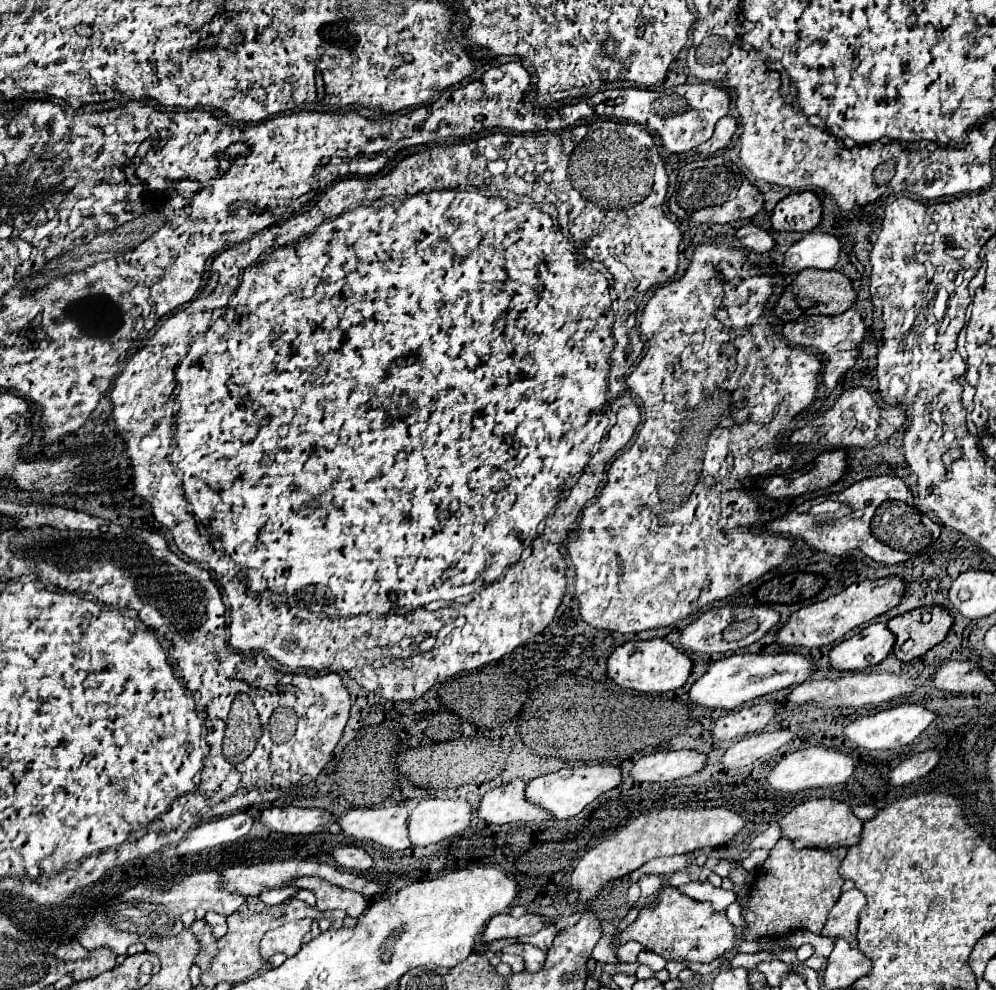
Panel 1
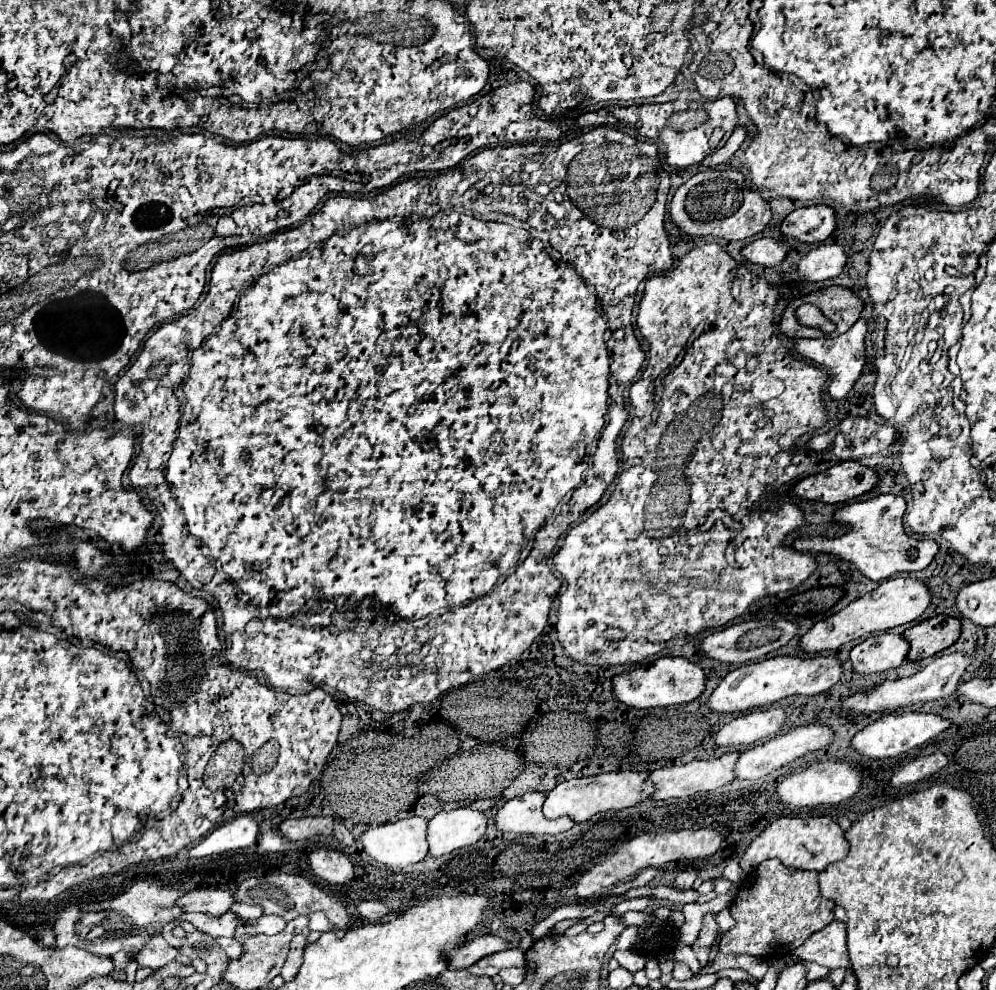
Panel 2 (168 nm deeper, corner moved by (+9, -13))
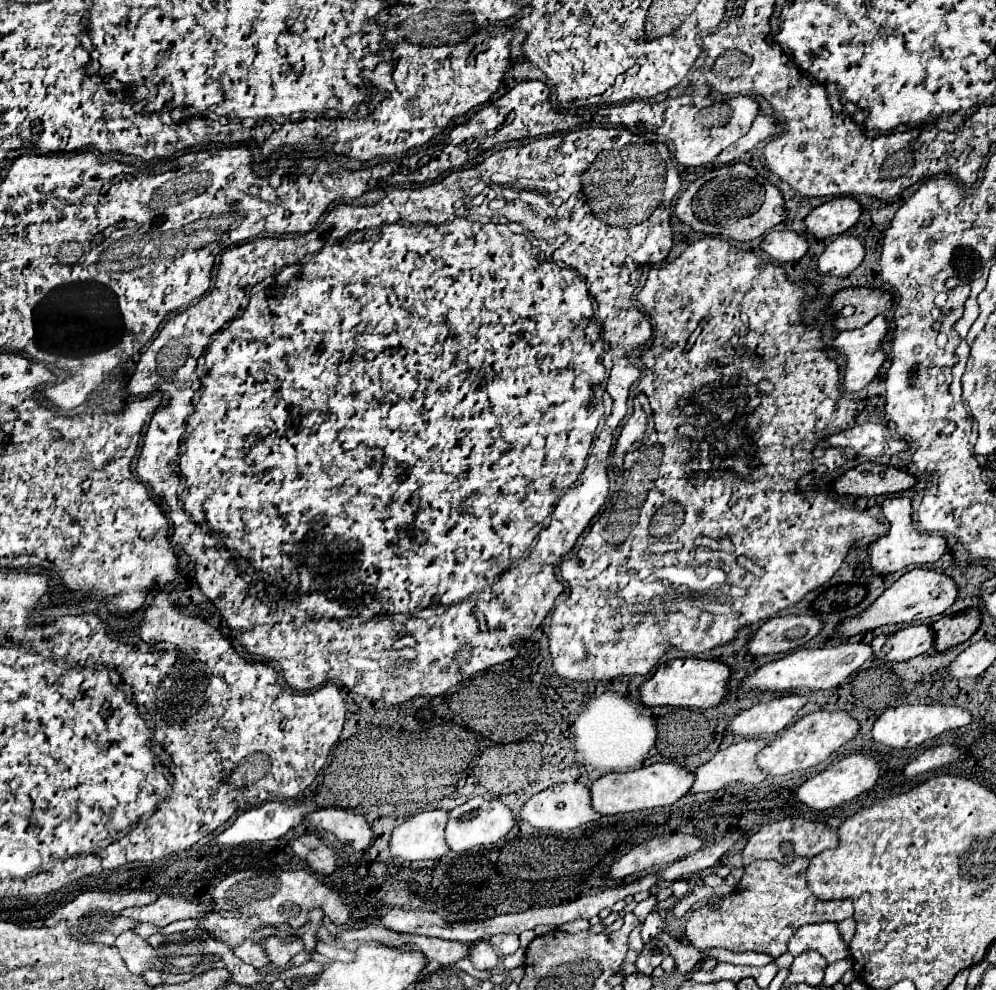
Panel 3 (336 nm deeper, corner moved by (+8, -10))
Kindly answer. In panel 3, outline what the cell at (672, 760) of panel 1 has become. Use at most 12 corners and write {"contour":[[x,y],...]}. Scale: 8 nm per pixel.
{"contour":[[744,740],[696,768],[692,792],[758,784],[768,740]]}

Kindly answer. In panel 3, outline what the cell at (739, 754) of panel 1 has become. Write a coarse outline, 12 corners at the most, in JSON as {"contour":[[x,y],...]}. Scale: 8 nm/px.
{"contour":[[818,710],[758,754],[770,776],[824,762],[860,730],[848,712]]}

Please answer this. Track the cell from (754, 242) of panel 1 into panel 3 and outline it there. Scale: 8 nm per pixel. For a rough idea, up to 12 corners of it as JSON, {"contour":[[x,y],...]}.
{"contour":[[772,230],[760,248],[778,262],[808,252],[808,242],[792,230]]}

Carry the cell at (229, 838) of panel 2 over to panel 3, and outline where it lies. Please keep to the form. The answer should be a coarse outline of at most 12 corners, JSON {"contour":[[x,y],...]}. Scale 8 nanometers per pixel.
{"contour":[[280,800],[238,814],[218,844],[266,842],[326,806]]}

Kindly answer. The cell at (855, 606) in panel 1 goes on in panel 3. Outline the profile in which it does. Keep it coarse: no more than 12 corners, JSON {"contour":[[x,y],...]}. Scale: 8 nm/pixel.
{"contour":[[916,568],[896,580],[840,636],[944,614],[958,584]]}

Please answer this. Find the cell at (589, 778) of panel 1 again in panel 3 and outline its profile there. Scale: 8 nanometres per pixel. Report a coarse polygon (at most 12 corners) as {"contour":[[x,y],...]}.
{"contour":[[680,764],[598,778],[594,810],[622,814],[672,806],[694,784]]}

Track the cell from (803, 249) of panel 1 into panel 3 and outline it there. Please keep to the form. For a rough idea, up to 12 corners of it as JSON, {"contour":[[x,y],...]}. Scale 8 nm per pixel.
{"contour":[[836,236],[818,258],[822,274],[846,276],[866,254],[864,240]]}

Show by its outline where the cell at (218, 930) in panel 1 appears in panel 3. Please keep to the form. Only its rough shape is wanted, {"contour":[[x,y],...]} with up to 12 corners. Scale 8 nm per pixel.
{"contour":[[242,944],[236,954],[242,962],[258,968],[270,964],[258,944]]}

